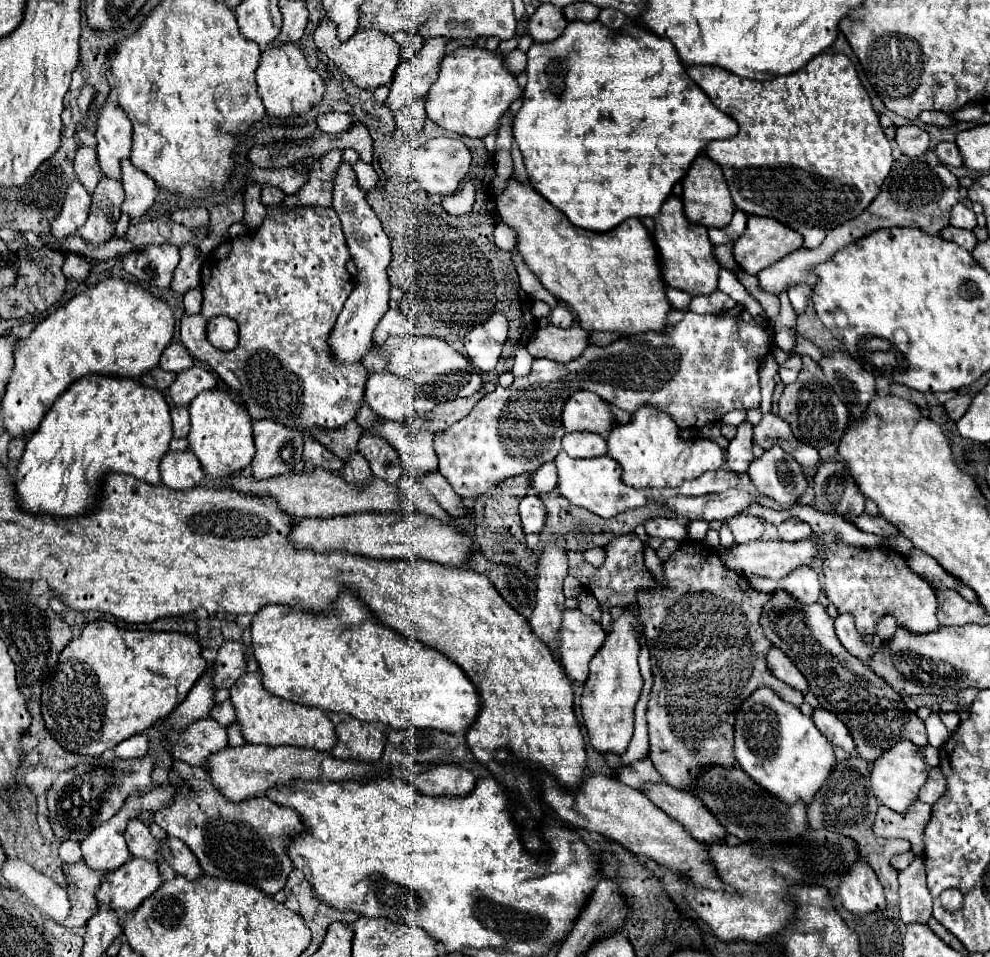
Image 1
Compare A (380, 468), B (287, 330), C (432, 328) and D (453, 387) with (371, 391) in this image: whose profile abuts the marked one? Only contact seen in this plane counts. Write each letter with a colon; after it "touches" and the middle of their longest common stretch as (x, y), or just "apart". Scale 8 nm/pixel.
A: apart
B: touches (364, 387)
C: apart
D: touches (397, 376)

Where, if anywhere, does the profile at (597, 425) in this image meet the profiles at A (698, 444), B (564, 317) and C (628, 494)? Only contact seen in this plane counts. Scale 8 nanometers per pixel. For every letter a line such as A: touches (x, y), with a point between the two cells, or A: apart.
A: touches (609, 429)
B: apart
C: apart

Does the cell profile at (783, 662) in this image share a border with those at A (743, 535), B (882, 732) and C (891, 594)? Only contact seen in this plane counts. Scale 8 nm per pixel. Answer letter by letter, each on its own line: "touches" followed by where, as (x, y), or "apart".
A: apart
B: touches (793, 663)
C: apart

